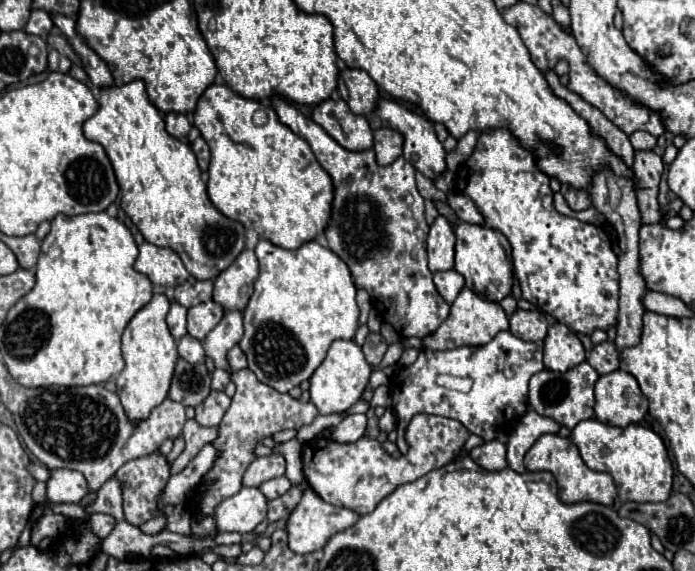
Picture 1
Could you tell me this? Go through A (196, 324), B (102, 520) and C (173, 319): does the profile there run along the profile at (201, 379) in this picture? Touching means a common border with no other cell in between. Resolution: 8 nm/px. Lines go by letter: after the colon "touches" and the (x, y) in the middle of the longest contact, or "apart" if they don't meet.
A: apart
B: apart
C: apart

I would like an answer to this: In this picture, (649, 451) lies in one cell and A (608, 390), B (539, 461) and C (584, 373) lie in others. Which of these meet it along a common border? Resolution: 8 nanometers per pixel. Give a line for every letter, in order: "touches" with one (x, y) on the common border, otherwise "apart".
A: touches (615, 425)
B: touches (594, 469)
C: touches (581, 421)

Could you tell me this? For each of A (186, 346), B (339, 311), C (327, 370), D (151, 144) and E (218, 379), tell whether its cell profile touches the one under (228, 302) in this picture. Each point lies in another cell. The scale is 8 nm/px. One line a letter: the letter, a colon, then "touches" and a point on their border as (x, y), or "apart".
A: apart
B: touches (255, 280)
C: apart
D: touches (229, 266)
E: apart

